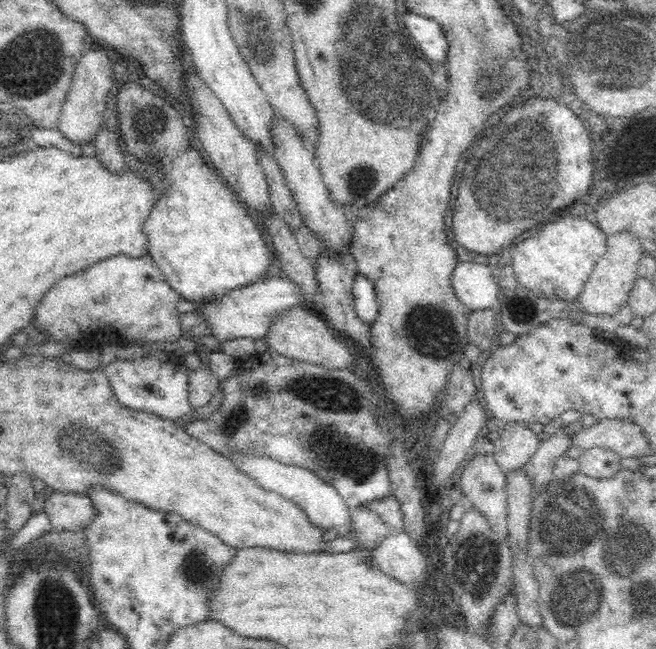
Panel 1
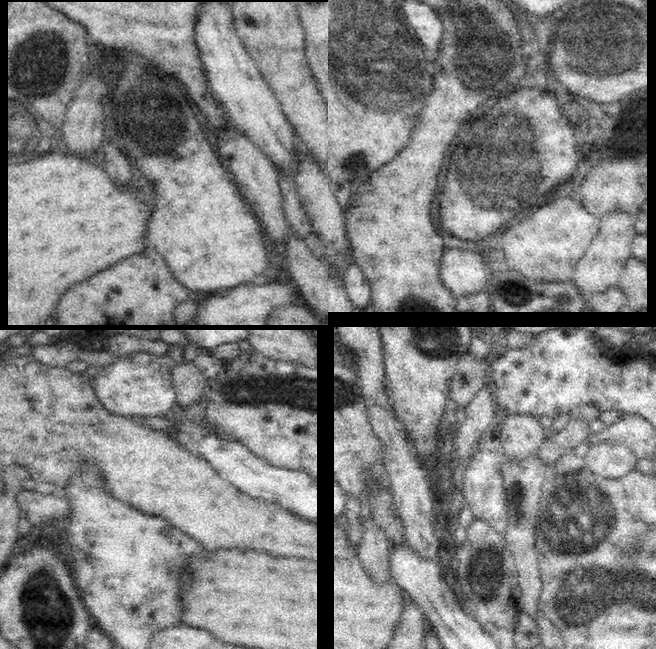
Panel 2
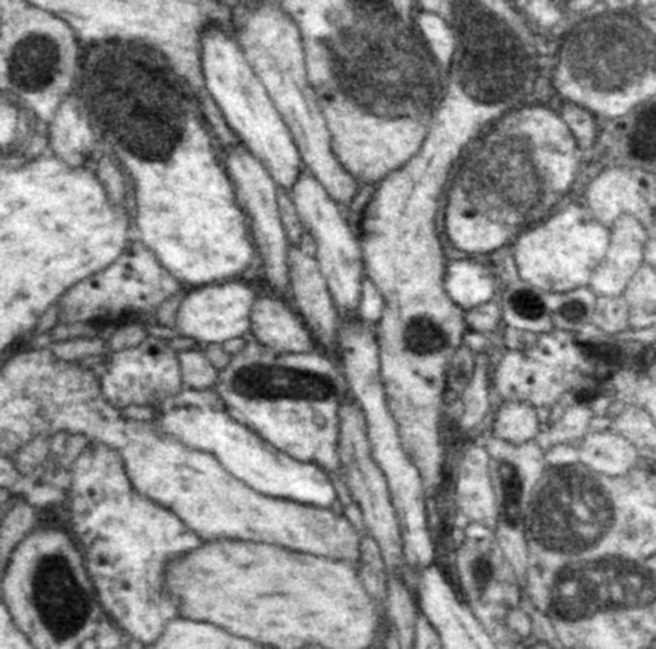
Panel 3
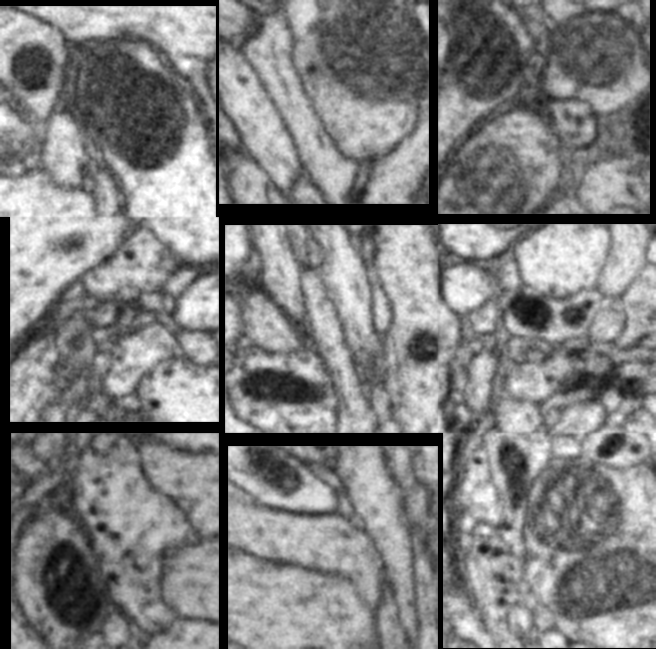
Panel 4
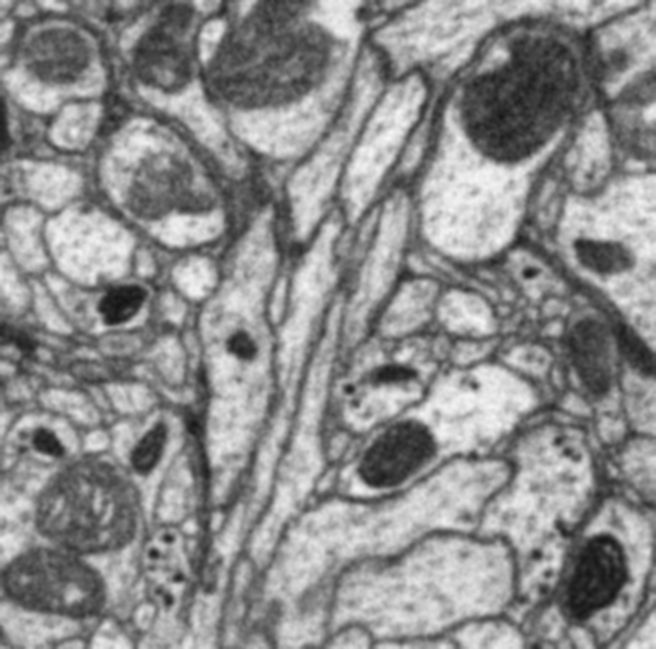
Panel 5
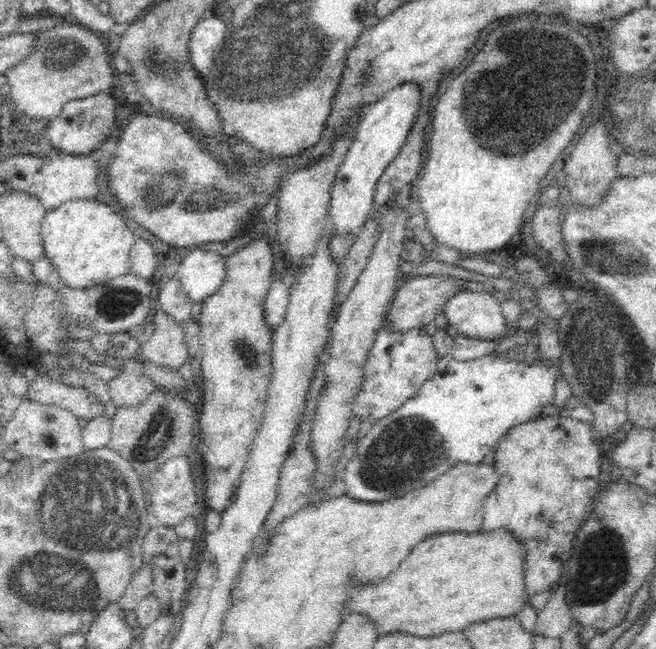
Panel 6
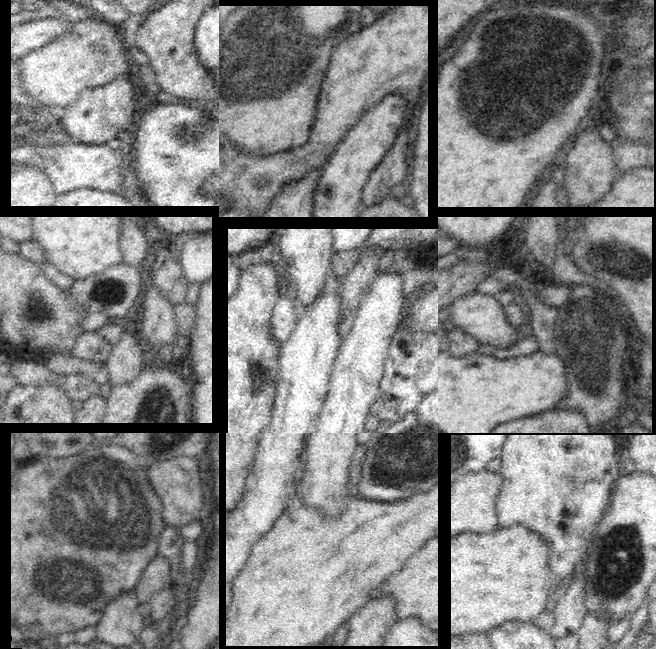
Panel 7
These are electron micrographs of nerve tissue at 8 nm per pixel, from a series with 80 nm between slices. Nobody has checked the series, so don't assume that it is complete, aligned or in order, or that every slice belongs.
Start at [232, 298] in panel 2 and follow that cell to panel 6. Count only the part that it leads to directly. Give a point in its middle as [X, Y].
[478, 315]

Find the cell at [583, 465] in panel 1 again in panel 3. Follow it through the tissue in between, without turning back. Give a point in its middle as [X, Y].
[608, 451]

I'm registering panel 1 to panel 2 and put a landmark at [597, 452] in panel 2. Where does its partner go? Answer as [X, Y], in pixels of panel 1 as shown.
[591, 450]

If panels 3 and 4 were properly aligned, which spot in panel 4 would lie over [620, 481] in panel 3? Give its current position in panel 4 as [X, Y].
[625, 480]

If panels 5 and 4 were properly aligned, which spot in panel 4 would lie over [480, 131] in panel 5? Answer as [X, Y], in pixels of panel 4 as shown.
[171, 137]

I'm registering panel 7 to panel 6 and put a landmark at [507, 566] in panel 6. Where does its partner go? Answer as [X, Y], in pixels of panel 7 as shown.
[520, 568]

